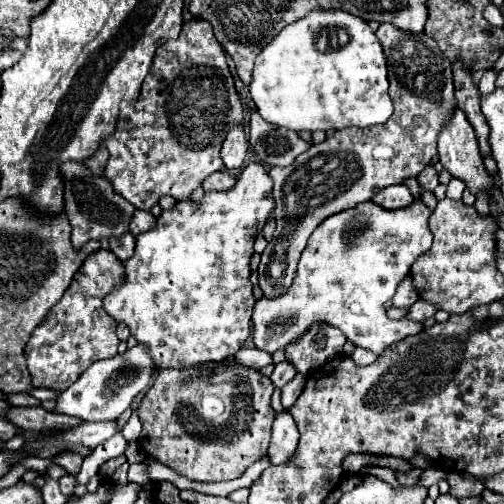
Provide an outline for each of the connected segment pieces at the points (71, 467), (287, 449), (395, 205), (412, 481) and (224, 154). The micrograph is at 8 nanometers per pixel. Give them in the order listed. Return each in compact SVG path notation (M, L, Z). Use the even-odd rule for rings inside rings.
M59 452L57 456L53 456L53 462L59 464L61 468L65 468L69 474L77 476L79 470L81 470L83 458L79 454L73 454L73 452Z
M289 412L277 414L275 422L273 422L271 444L267 450L269 462L275 466L287 462L295 454L297 442L299 442L299 430L297 430L293 418L289 418Z
M405 184L401 186L389 186L385 190L379 190L377 196L373 196L373 202L385 210L399 210L413 202L413 196Z
M419 468L413 469L411 472L397 472L394 471L398 483L402 486L414 486L419 482L422 470Z
M233 126L225 140L223 140L223 148L221 148L221 158L225 162L225 166L229 170L233 168L241 168L243 162L245 162L245 156L247 156L247 138L245 138L245 132L243 132L243 126Z

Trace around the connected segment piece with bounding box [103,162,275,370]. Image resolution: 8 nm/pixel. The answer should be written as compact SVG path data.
M251 162L247 164L247 168L241 172L241 176L237 178L235 186L229 188L229 190L223 190L223 192L205 192L205 196L201 198L201 202L193 202L193 200L185 200L185 202L177 202L171 210L163 210L159 216L157 216L157 224L155 228L151 228L149 232L141 232L139 236L135 236L135 254L125 262L125 278L123 278L123 284L119 288L113 288L105 298L103 298L103 308L105 312L115 320L115 322L121 322L129 328L131 336L139 342L139 344L145 344L151 358L153 358L153 364L159 368L159 370L165 370L165 368L189 368L189 366L197 366L197 364L207 364L207 362L221 362L229 356L233 356L243 344L245 340L249 338L251 334L251 312L253 312L253 306L255 306L255 298L253 298L253 284L249 280L251 276L251 268L249 268L249 262L251 262L251 256L253 256L253 242L255 242L255 236L263 230L265 222L269 220L269 214L275 206L273 202L273 180L269 178L269 174L265 172L265 168L257 162Z

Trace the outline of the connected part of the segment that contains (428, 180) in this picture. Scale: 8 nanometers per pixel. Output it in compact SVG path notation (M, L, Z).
M427 166L427 168L417 176L417 182L419 182L425 190L435 190L435 186L439 184L435 168L433 168L433 166Z

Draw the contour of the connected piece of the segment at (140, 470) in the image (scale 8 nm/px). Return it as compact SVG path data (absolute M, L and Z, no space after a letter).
M139 462L139 464L129 466L129 482L141 484L141 486L145 486L145 484L151 482L151 478L149 478L149 474L147 474L147 466L145 466L145 462Z

